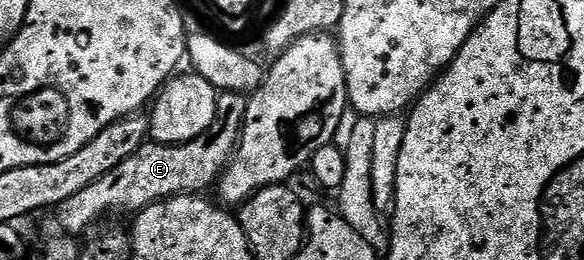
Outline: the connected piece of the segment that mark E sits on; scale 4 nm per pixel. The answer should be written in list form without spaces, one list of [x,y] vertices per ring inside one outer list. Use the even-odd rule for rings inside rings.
[[[220,93],[216,98],[216,118],[214,123],[198,139],[187,141],[185,145],[157,145],[155,143],[145,143],[141,149],[134,151],[126,163],[118,163],[110,175],[102,175],[98,183],[90,183],[90,187],[85,187],[83,191],[78,191],[74,199],[66,199],[66,203],[58,206],[60,213],[59,228],[69,235],[79,235],[91,227],[95,221],[103,219],[107,213],[129,213],[135,214],[141,209],[150,207],[159,201],[165,201],[167,197],[183,197],[185,195],[200,195],[217,184],[220,174],[228,167],[228,162],[232,159],[232,154],[236,151],[236,146],[240,143],[240,131],[244,128],[244,116],[248,110],[248,97],[243,93]]]

